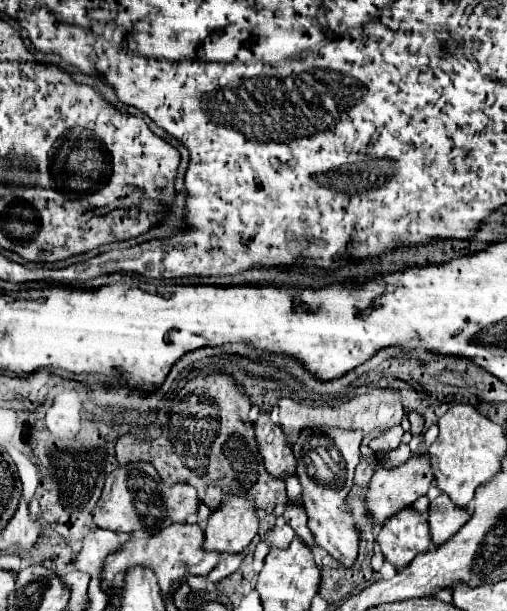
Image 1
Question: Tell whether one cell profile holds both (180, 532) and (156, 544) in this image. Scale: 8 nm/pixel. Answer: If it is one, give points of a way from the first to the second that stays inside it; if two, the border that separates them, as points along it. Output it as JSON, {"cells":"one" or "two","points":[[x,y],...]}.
{"cells":"one","points":[[168,539]]}

